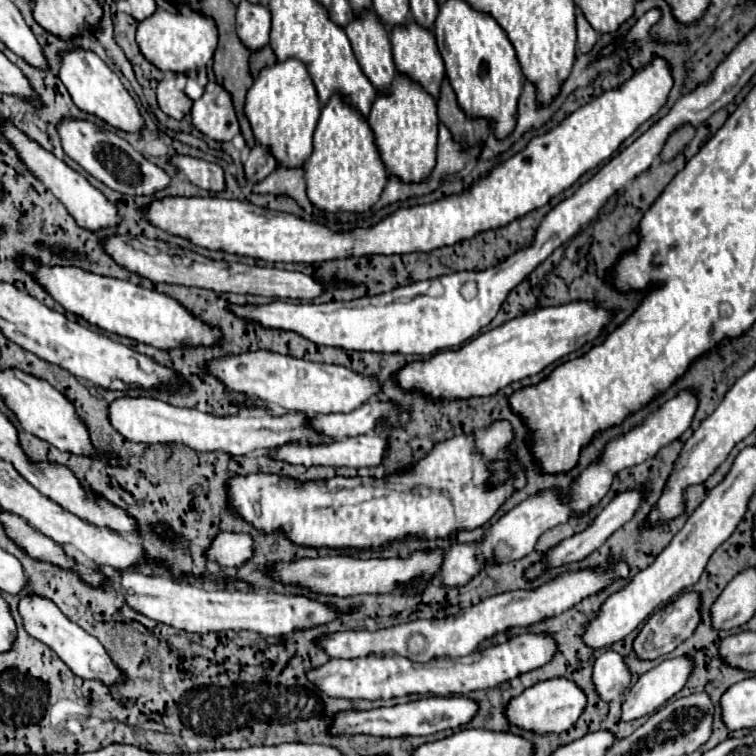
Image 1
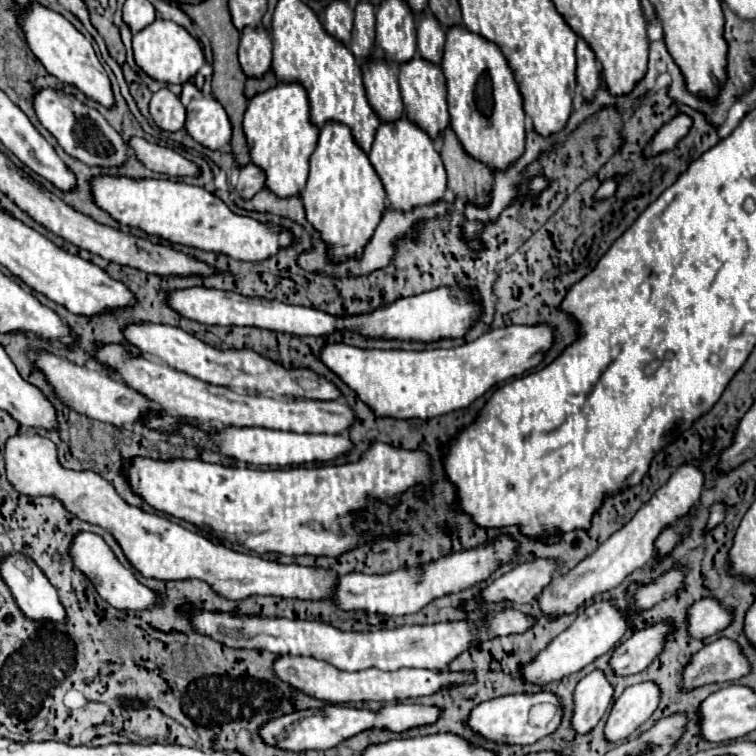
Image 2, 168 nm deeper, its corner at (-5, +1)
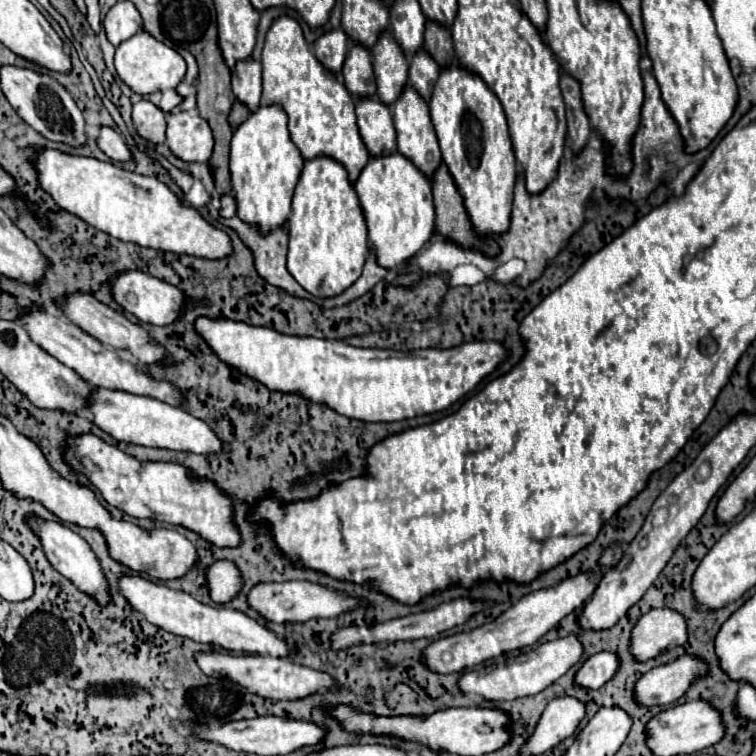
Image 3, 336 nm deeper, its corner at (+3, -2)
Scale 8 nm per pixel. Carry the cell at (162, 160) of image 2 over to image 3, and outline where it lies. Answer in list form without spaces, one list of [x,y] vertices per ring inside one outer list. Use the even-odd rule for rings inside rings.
[[[102,127],[100,129],[100,137],[98,137],[98,147],[112,159],[112,161],[132,161],[132,151],[128,149],[128,145],[124,143],[122,135],[118,135],[114,129],[110,127]]]

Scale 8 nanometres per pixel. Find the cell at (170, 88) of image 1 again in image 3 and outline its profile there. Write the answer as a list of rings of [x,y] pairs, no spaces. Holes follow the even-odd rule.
[[[142,99],[134,105],[132,111],[134,127],[140,137],[152,141],[152,143],[164,143],[166,139],[166,113],[156,107],[152,101]]]

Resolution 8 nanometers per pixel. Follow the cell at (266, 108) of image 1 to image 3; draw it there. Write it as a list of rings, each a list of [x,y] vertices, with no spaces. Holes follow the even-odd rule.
[[[260,105],[256,111],[248,115],[248,119],[234,131],[232,143],[230,143],[230,169],[232,169],[232,187],[238,201],[238,217],[246,223],[260,225],[264,233],[268,229],[280,227],[286,223],[290,209],[292,209],[292,193],[298,183],[300,171],[304,165],[304,157],[300,149],[292,143],[288,133],[288,115],[280,105]]]

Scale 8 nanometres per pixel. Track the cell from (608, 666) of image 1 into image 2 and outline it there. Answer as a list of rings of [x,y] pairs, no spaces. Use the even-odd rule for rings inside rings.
[[[600,670],[584,676],[574,688],[574,712],[570,718],[572,730],[578,734],[588,732],[588,728],[592,730],[604,716],[612,700],[612,692],[614,688]]]

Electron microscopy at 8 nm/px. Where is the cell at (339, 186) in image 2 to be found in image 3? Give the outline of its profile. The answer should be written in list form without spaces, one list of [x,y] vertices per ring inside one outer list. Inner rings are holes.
[[[318,155],[304,163],[300,181],[292,199],[292,213],[286,221],[290,233],[290,249],[288,249],[288,271],[294,279],[316,297],[334,297],[350,287],[362,273],[366,255],[368,255],[368,227],[364,219],[364,209],[360,205],[358,193],[348,179],[348,171],[342,163],[328,155]]]

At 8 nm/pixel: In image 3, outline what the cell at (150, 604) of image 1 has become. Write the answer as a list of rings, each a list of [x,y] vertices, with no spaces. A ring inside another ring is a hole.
[[[30,517],[28,525],[32,525],[32,529],[36,529],[36,535],[40,537],[40,541],[44,545],[44,553],[58,573],[62,573],[66,579],[70,579],[80,591],[84,591],[88,597],[92,597],[98,605],[106,607],[112,603],[108,579],[100,567],[96,553],[92,551],[92,547],[88,545],[86,539],[82,539],[78,533],[74,533],[72,529],[68,529],[62,523],[52,523],[52,521],[42,521],[42,519]]]

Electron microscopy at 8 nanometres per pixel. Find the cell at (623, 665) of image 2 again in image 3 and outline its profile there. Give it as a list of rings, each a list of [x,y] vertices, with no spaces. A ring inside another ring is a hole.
[[[602,651],[586,659],[582,669],[576,675],[576,685],[588,687],[588,689],[600,689],[606,685],[620,669],[620,657],[610,651]]]

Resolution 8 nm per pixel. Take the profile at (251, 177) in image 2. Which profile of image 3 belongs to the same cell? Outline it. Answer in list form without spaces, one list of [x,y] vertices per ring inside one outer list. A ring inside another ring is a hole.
[[[224,195],[220,201],[222,201],[220,215],[222,217],[234,217],[236,215],[236,197],[234,195]]]

